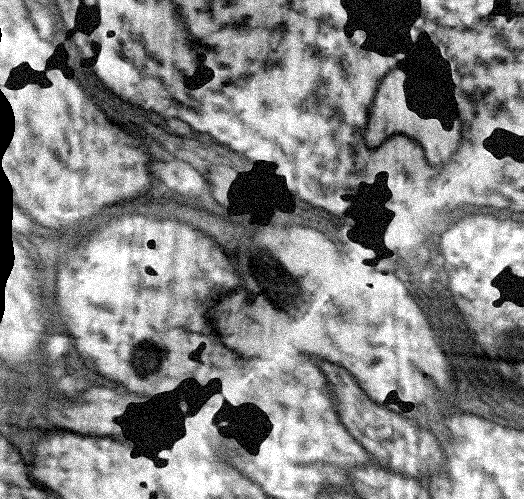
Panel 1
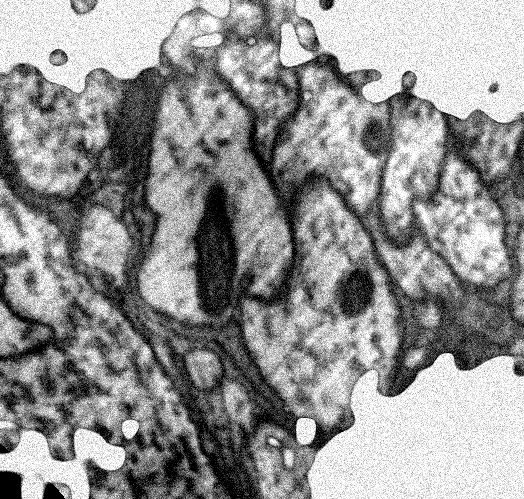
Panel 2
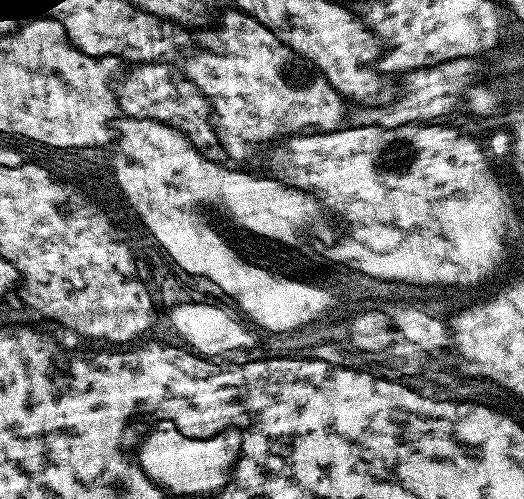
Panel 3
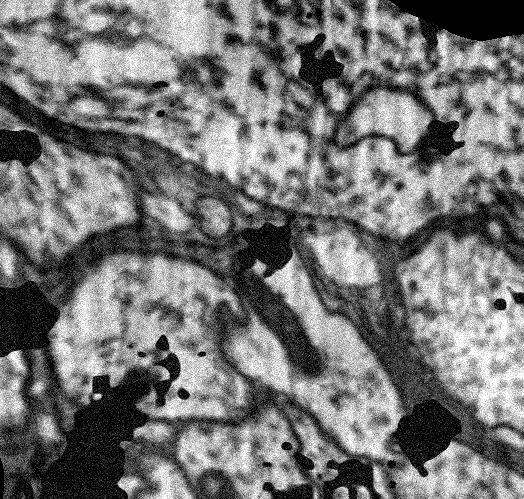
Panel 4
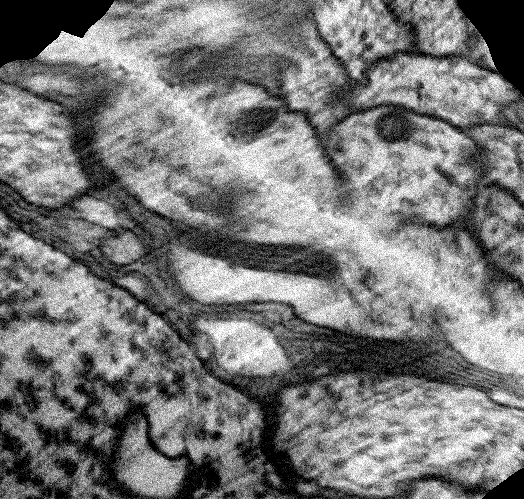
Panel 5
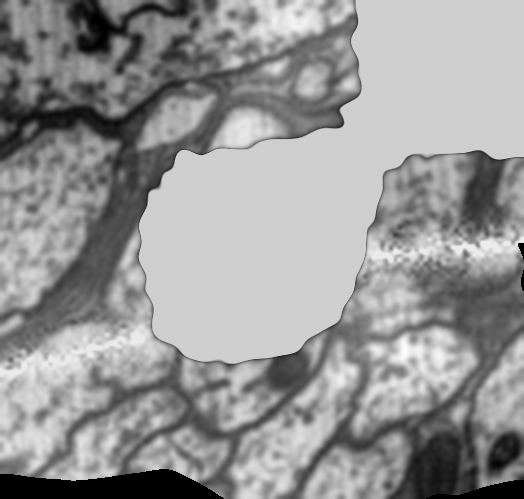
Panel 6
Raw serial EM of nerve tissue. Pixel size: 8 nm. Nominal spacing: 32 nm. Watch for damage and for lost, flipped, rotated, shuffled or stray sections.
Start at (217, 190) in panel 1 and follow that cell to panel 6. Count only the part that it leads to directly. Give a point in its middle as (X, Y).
(312, 84)

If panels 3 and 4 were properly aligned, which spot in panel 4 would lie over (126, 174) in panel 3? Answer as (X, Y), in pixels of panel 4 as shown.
(387, 405)

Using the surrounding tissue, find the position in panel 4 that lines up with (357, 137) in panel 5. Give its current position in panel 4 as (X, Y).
(205, 451)

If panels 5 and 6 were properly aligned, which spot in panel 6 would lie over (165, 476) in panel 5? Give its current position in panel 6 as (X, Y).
(116, 3)

